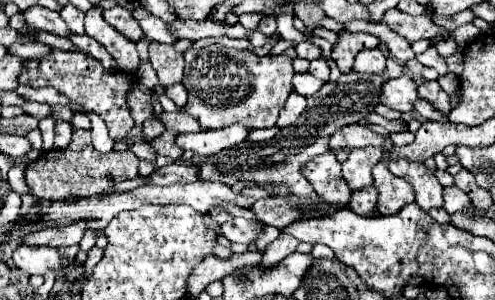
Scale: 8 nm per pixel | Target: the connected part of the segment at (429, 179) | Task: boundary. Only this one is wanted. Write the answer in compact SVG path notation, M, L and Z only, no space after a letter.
M397 161L387 165L389 171L401 179L405 179L415 189L415 203L423 211L431 211L433 207L443 207L443 187L437 181L435 173L427 169L423 163L413 161Z

